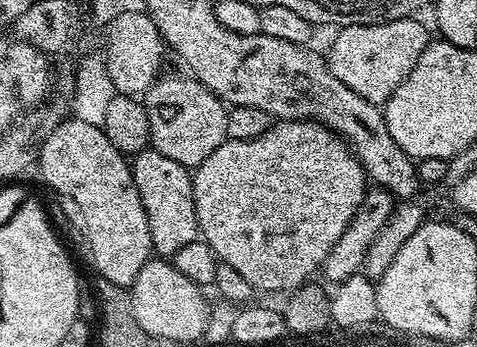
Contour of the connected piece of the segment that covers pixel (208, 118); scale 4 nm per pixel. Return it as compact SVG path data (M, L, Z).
M160 76L142 94L141 100L149 115L150 148L194 170L195 166L205 163L223 141L228 140L228 106L194 77L182 76Z

